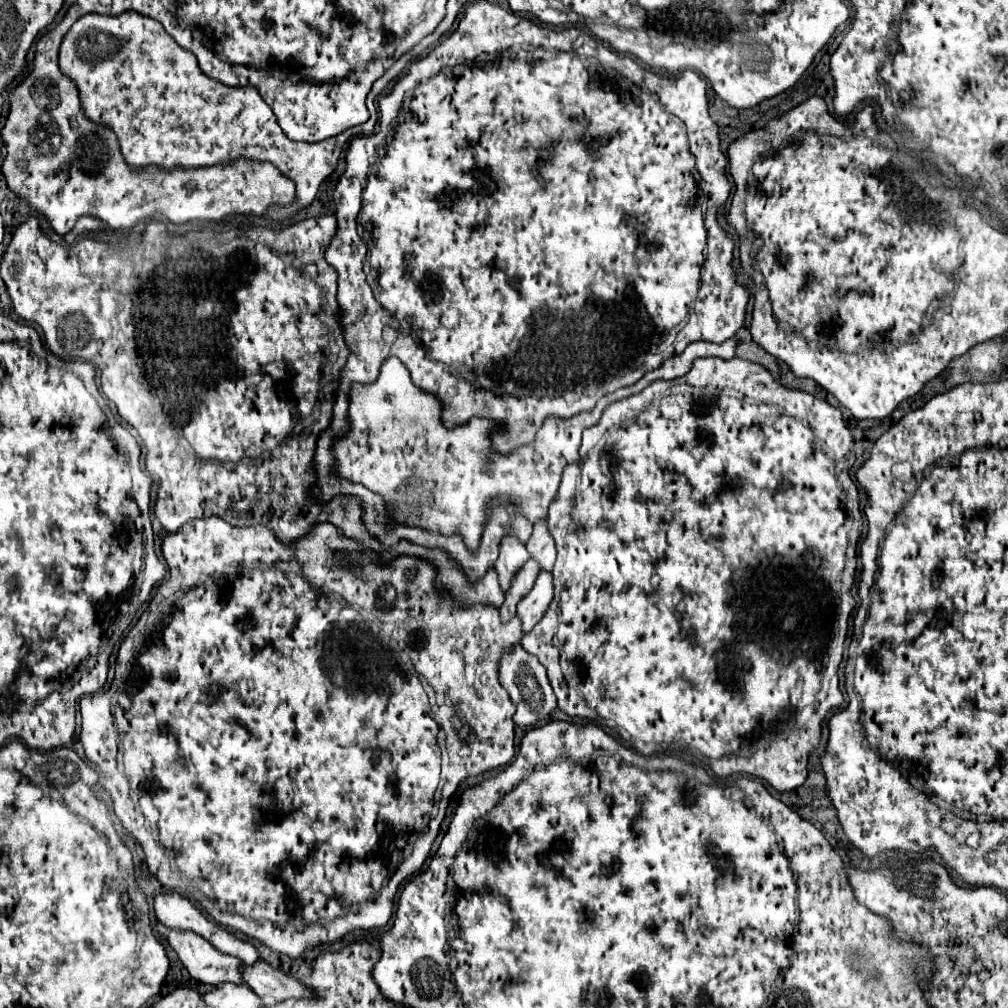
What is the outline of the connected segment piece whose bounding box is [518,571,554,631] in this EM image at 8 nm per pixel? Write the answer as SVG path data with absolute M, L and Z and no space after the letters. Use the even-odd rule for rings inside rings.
M540 571L532 591L518 603L518 617L522 619L522 631L530 631L540 621L552 597L554 597L552 573Z

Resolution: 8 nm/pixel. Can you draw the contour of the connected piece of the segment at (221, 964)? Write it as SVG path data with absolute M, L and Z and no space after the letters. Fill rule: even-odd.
M158 923L158 931L168 939L172 949L178 953L180 961L188 969L188 973L206 985L222 985L222 983L244 983L240 975L240 959L232 955L224 955L216 951L206 939L194 935L192 931L172 931Z

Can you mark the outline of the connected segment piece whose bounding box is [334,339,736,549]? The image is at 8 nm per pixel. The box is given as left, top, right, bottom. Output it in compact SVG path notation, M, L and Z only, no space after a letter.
M734 339L720 345L692 343L682 355L666 359L658 369L648 371L638 383L602 397L592 411L578 413L570 419L546 419L536 441L512 451L508 457L496 455L490 447L490 435L494 431L494 421L490 419L472 417L468 425L444 429L440 423L440 403L434 395L424 393L412 383L410 373L400 359L388 357L380 369L378 381L352 387L348 407L352 431L334 445L336 471L382 495L396 521L420 525L444 535L458 533L470 549L476 549L486 519L484 503L490 497L500 495L512 499L530 523L548 515L548 505L558 491L564 467L578 461L582 431L596 425L610 403L640 393L658 379L672 381L684 377L698 357L732 359L734 347Z

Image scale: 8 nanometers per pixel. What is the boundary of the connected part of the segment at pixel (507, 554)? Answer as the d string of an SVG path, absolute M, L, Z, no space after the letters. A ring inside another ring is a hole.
M504 535L504 543L500 543L500 557L496 561L496 571L500 577L500 587L506 591L516 575L516 571L530 559L526 545L516 539L516 535Z

